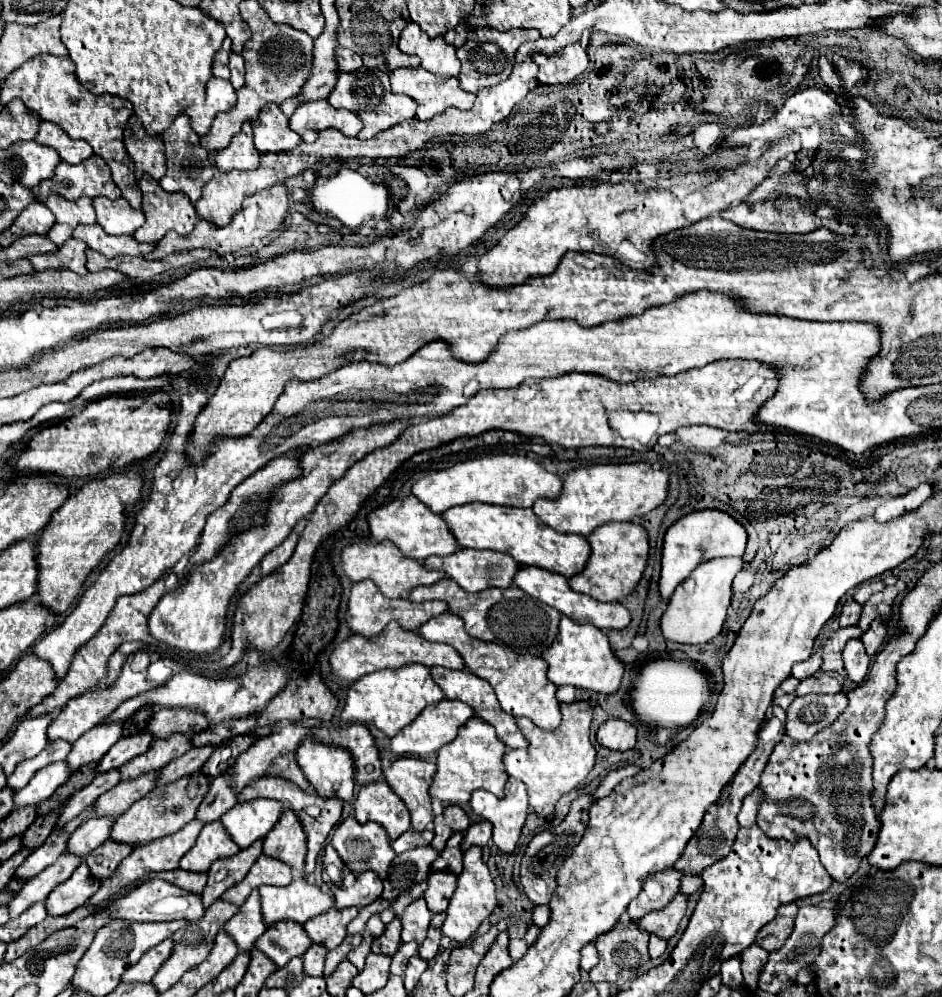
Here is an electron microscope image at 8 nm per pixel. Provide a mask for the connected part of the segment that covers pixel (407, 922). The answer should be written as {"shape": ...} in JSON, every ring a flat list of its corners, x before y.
{"shape":[[423,898,419,900,413,900,405,912,401,914,401,924,403,924,403,934,401,934,401,940,403,942,411,942,415,940,417,944,421,944,427,936,427,928,429,928,429,922,431,922,431,912,425,904]]}

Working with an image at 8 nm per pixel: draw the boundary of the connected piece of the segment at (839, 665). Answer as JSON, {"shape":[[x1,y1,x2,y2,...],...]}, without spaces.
{"shape":[[857,626,839,628,823,646,823,666,821,666,821,670,843,674,843,662,841,662,843,646,847,644,847,640,859,638,859,636,861,636,861,630]]}

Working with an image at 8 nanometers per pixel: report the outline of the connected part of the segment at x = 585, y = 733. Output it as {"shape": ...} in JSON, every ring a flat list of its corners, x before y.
{"shape":[[563,702,559,704,559,708,563,720,561,726,551,732,537,728,529,718,517,718,517,726,521,728,529,746,525,750,507,750,503,756,507,774,525,782,529,804,539,816,553,814,555,802,569,790,577,788,587,778,587,774,595,764,595,748,591,746,589,740,589,724,593,708,587,702,571,702,571,704]]}

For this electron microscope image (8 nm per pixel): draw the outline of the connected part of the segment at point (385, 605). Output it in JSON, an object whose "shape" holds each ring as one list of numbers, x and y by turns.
{"shape":[[361,580,361,582,355,582,351,586,351,596,349,596,347,612,345,612,345,622,351,628,351,632,355,632,355,634,377,636,377,634,381,634,381,630,391,620,395,620,405,630,417,630,419,624,423,624,429,618,439,616,443,612,447,612,447,604,443,604,439,600,435,600,435,602,423,602,423,604,415,604,415,602,409,602,405,598,391,600,391,598,385,598,371,580]]}

